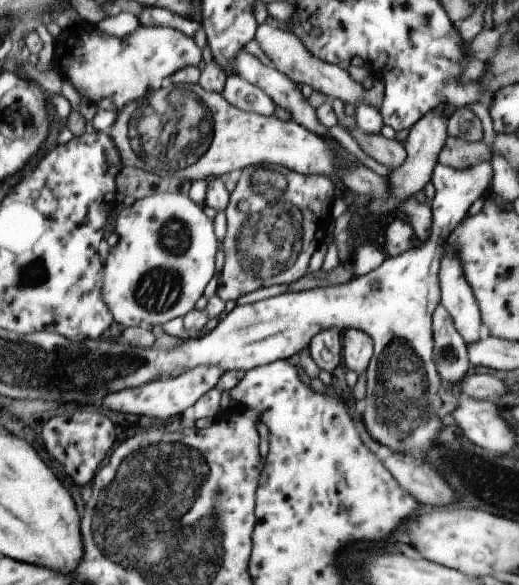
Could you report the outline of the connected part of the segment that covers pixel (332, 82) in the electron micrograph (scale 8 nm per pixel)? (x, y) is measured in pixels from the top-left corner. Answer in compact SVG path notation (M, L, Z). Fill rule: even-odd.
M266 23L258 25L254 33L254 40L256 40L258 48L266 55L266 58L274 64L274 68L284 76L287 76L293 83L306 84L312 90L321 92L324 96L339 99L347 108L356 104L356 102L368 102L370 106L374 106L378 110L382 102L383 90L386 86L378 75L375 76L371 88L362 88L361 83L352 80L346 70L314 58L293 32L279 30L276 23L270 26Z

